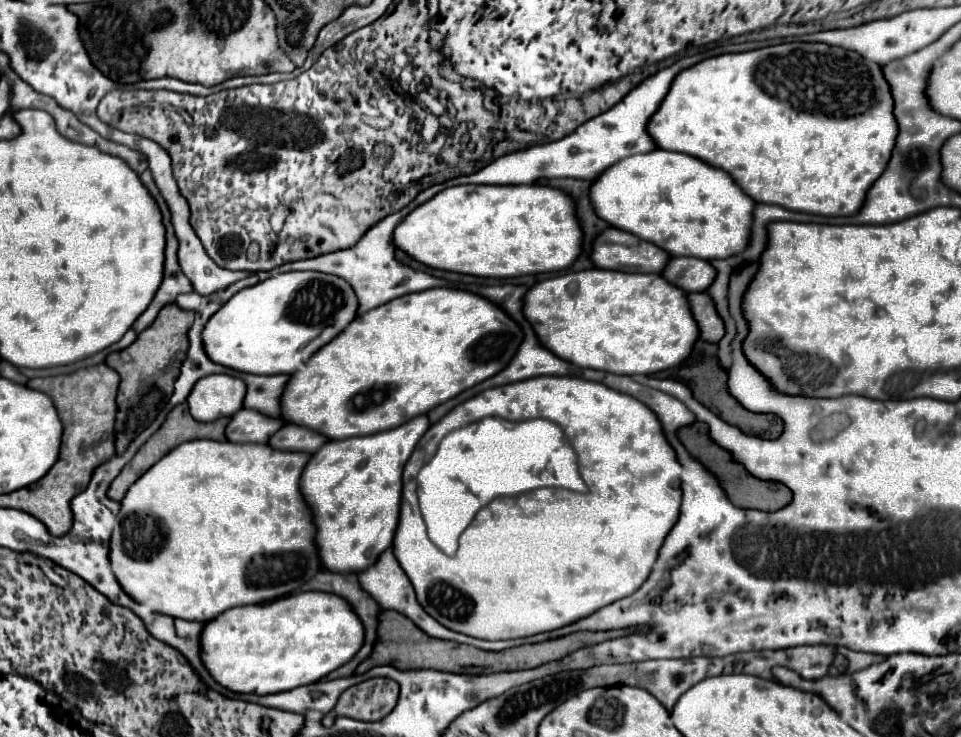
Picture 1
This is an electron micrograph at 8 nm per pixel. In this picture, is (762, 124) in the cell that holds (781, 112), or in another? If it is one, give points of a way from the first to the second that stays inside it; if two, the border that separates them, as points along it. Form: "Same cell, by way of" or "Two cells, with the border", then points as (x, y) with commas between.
Same cell, by way of (775, 120)

